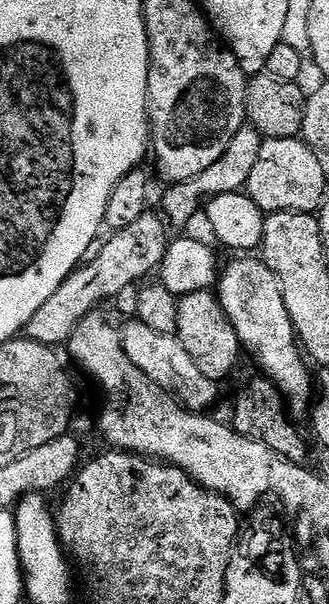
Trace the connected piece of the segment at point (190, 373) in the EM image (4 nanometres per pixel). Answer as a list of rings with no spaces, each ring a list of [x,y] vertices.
[[[134,318],[128,320],[127,325],[122,325],[121,335],[125,354],[129,354],[133,366],[141,369],[157,386],[161,386],[163,392],[175,397],[184,408],[195,414],[206,413],[206,408],[219,396],[218,390],[215,389],[218,388],[216,381],[201,374],[197,362],[189,358],[189,353],[186,352],[185,346],[181,346],[178,336],[157,334],[157,330],[145,326],[145,322]]]

